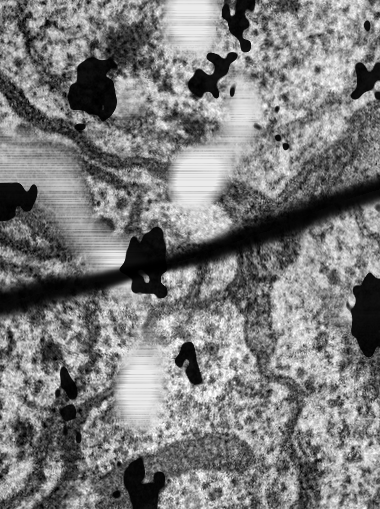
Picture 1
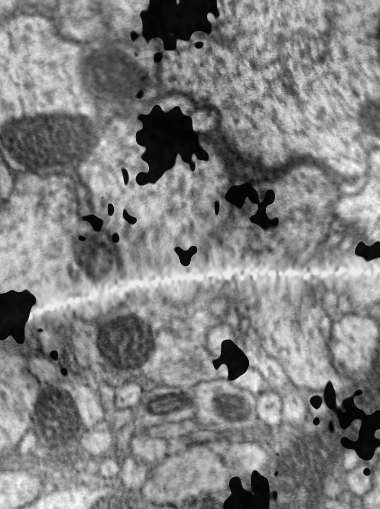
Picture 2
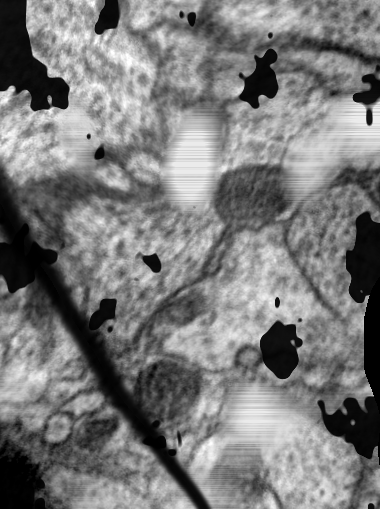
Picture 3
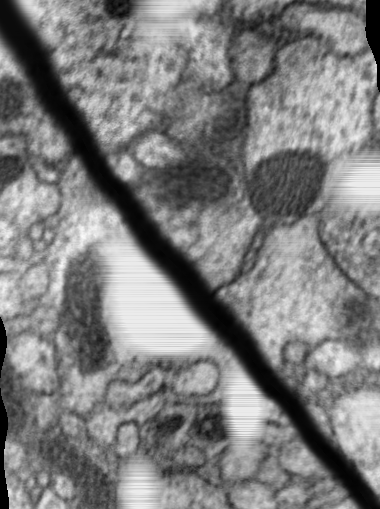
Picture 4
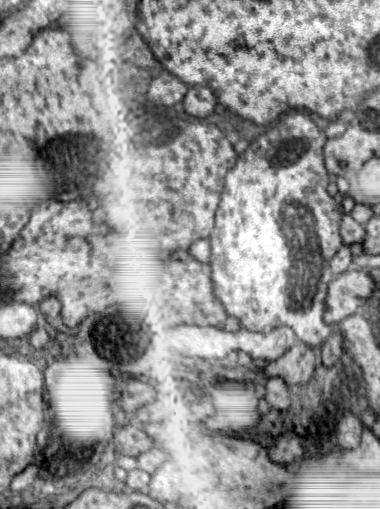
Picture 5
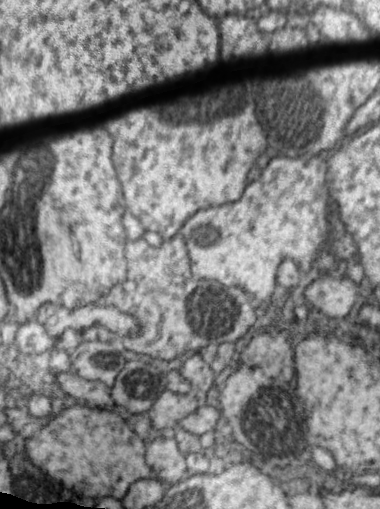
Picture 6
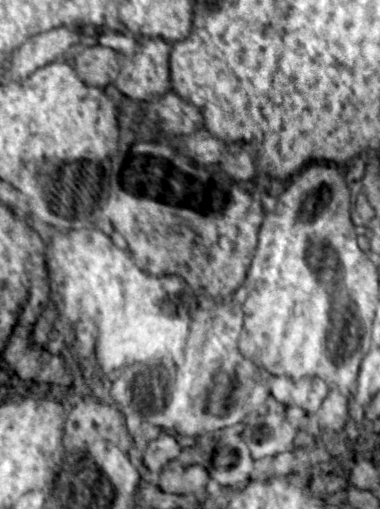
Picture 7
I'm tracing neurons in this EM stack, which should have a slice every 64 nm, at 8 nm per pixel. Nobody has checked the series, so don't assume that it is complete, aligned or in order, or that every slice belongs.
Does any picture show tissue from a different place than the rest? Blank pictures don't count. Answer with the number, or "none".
1

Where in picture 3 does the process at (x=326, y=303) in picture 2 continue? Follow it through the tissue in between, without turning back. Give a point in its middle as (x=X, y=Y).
(x=10, y=322)

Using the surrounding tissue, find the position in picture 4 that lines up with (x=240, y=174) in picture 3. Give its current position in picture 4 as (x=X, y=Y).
(x=274, y=162)

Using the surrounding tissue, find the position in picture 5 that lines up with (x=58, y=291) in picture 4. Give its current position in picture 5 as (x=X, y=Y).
(x=323, y=237)

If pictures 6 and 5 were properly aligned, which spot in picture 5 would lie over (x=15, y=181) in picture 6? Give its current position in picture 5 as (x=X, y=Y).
(x=311, y=226)

